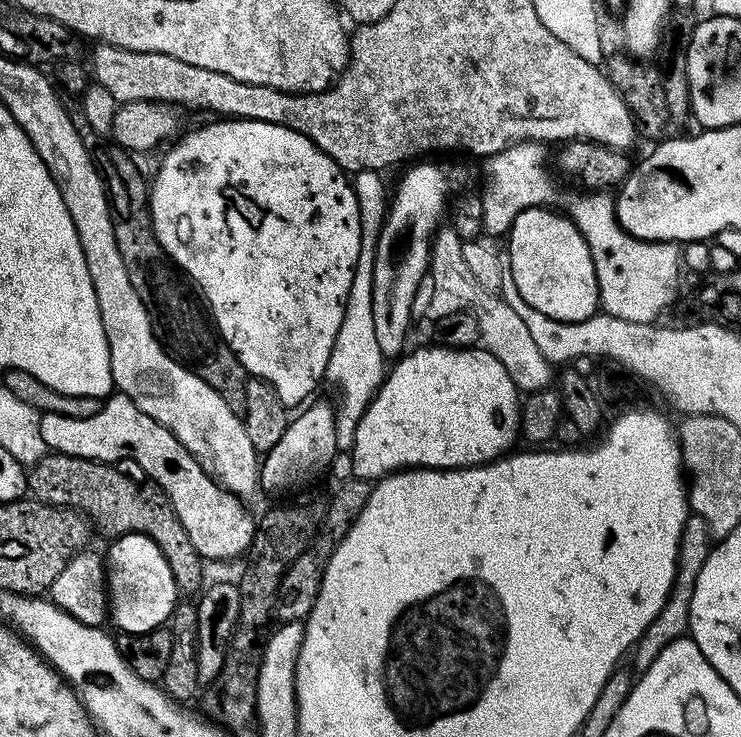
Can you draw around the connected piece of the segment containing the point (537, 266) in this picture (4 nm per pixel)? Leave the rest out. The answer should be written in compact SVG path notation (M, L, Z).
M543 206L522 210L513 220L511 228L506 233L508 240L508 256L506 252L506 267L514 274L514 283L518 286L518 294L534 310L546 314L562 322L582 322L586 318L597 315L600 305L600 290L598 278L595 276L594 258L586 238L579 232L578 226L562 211L551 212L551 207Z

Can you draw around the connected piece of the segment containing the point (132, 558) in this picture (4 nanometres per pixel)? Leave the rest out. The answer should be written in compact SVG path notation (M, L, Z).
M131 532L113 539L106 552L106 587L110 601L110 620L116 623L121 633L139 634L154 632L157 628L167 625L178 603L178 589L174 582L174 574L170 570L170 562L158 550L158 546L147 534Z

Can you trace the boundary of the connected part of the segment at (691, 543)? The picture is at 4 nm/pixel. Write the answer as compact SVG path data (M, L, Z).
M695 514L689 515L680 539L680 556L676 559L676 577L672 583L672 593L668 595L666 606L662 606L658 618L654 618L654 622L650 622L650 626L646 626L642 638L634 646L637 669L649 668L654 662L654 658L658 658L658 654L662 654L662 650L666 650L666 646L670 646L670 642L681 639L688 632L690 598L694 598L694 582L698 582L698 574L710 551L708 540L710 541L710 533L703 518Z

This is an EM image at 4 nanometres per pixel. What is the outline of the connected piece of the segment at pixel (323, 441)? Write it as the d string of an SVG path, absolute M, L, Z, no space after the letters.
M324 400L311 404L303 409L305 412L301 416L293 415L289 419L286 434L282 434L282 439L270 451L263 453L260 465L260 488L263 491L288 492L291 488L300 488L333 467L332 459L338 455L335 407Z

